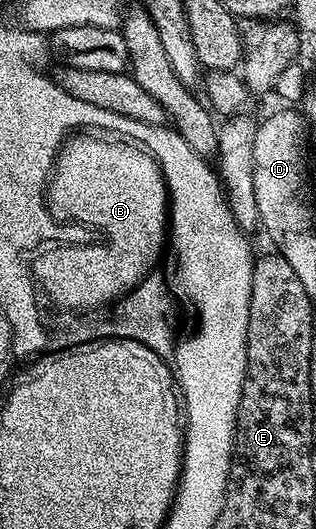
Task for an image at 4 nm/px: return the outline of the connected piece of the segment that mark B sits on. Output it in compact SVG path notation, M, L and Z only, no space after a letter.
M78 133L66 140L68 151L70 151L70 167L68 171L54 172L54 191L46 194L46 205L54 210L54 215L58 215L58 219L74 219L85 223L86 230L89 235L89 245L85 247L76 247L69 251L62 259L51 259L47 257L44 261L38 263L35 275L38 278L37 286L55 303L58 307L63 307L66 311L94 311L97 307L106 307L117 304L118 299L128 293L133 287L138 287L147 279L150 270L158 261L158 254L163 254L164 246L162 243L162 187L166 184L162 171L158 168L158 163L154 160L145 149L135 145L130 141L118 141L122 143L113 143L110 139L96 139L92 133Z

